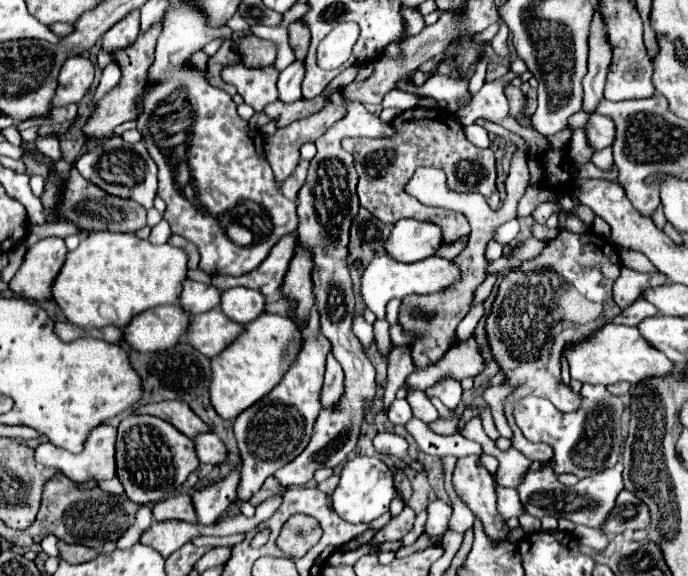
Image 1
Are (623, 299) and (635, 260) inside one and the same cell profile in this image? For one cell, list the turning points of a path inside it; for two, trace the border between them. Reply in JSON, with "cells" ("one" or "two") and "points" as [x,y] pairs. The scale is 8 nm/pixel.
{"cells":"two","points":[[622,266],[630,267],[631,269],[643,273],[650,273],[655,271]]}

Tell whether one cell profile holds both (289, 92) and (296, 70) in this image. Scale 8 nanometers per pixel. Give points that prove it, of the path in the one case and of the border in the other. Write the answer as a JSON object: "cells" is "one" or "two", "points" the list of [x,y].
{"cells":"one","points":[[296,78]]}

